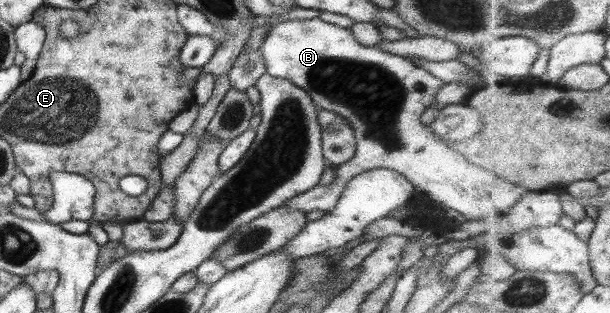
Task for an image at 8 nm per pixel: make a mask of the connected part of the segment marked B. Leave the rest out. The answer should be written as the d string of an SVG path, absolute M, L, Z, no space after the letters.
M319 17L302 20L291 19L271 25L258 51L264 59L266 74L287 79L294 86L302 88L317 108L332 111L345 119L350 124L355 139L355 152L352 159L335 166L336 173L331 184L325 186L318 184L312 189L292 197L281 206L304 213L312 210L330 212L344 192L343 187L352 178L363 171L379 167L399 173L406 181L410 182L417 195L424 195L432 203L438 203L441 209L461 213L466 221L484 218L492 219L496 223L526 193L533 192L522 185L510 183L510 180L502 175L484 173L480 167L470 163L463 155L458 155L454 148L451 148L445 140L438 138L426 124L420 121L420 114L424 113L430 104L434 104L436 92L445 83L424 69L414 66L406 58L390 55L386 51L380 51L376 46L364 47L357 42L357 39L354 39L349 29L326 23Z

